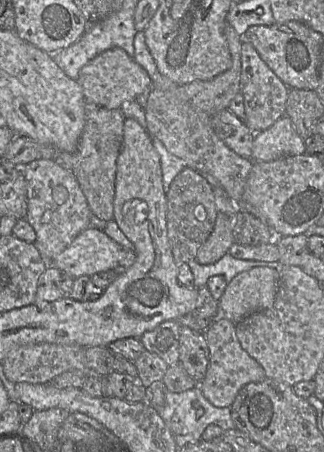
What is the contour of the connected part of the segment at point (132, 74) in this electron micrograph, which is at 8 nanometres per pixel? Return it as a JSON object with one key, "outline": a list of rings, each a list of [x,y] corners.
{"outline":[[[121,48],[106,50],[89,61],[77,79],[81,85],[86,103],[93,103],[107,109],[120,109],[125,101],[136,98],[152,88],[152,80],[147,71]]]}

